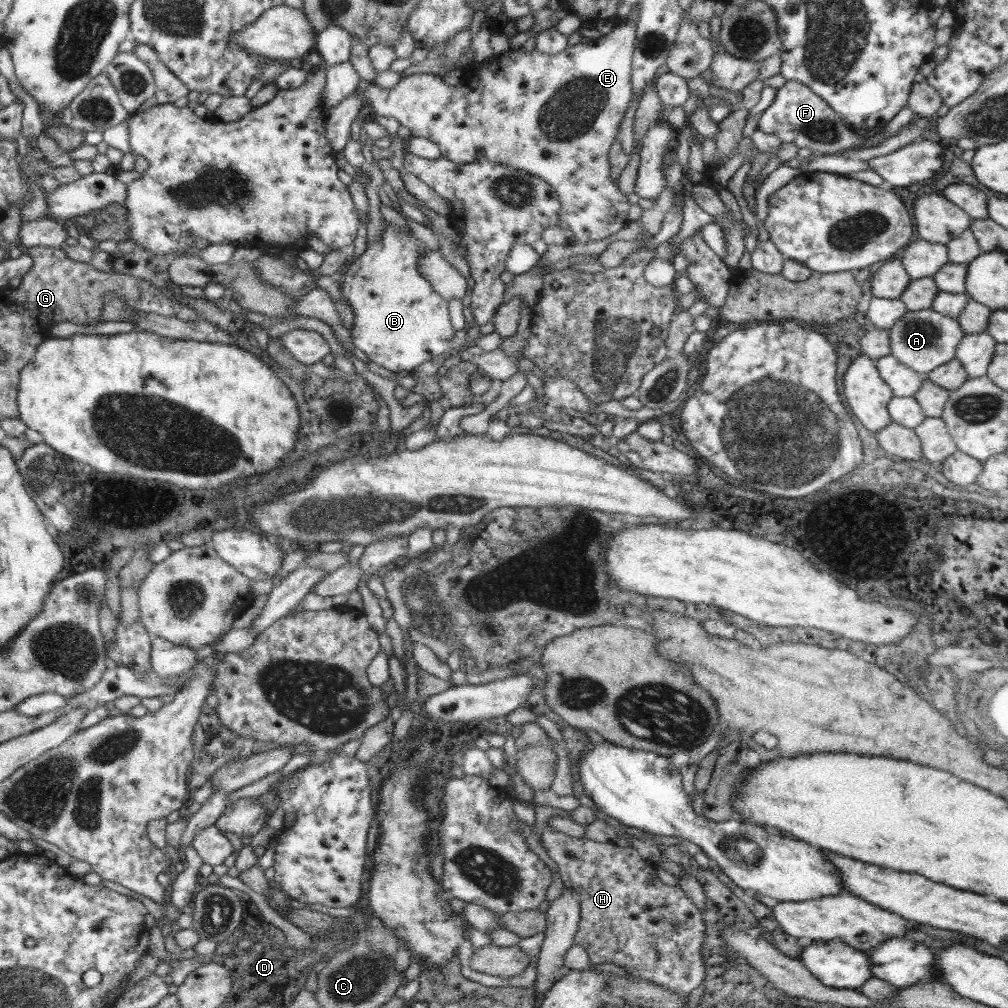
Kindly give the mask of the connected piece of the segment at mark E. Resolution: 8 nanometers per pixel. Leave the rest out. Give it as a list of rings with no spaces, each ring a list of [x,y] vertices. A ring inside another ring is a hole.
[[[626,19],[621,23],[615,22],[613,29],[608,34],[602,35],[597,39],[592,39],[589,42],[580,42],[573,46],[568,45],[562,52],[555,55],[544,54],[536,47],[533,50],[527,50],[524,47],[519,47],[515,50],[510,48],[503,55],[495,55],[489,67],[472,65],[468,68],[462,68],[462,78],[456,86],[448,85],[440,75],[435,75],[434,73],[413,73],[402,77],[391,90],[382,88],[376,84],[361,83],[356,91],[358,91],[359,97],[368,105],[368,110],[374,110],[377,116],[396,118],[402,126],[410,129],[412,133],[411,137],[424,138],[437,144],[442,157],[456,164],[470,164],[480,158],[484,158],[496,164],[525,170],[532,173],[535,177],[542,179],[558,194],[558,200],[561,204],[558,225],[564,228],[564,230],[573,232],[573,236],[578,243],[586,244],[606,238],[611,234],[616,234],[616,232],[622,230],[630,222],[628,220],[628,210],[631,205],[628,203],[628,197],[618,188],[618,179],[611,178],[610,176],[608,157],[610,147],[620,132],[620,122],[622,122],[624,113],[633,96],[631,92],[631,66],[636,39],[635,22],[632,19]]]

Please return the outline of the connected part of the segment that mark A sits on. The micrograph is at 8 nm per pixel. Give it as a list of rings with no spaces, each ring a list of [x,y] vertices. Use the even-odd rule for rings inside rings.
[[[934,310],[908,311],[892,325],[890,334],[891,356],[894,356],[904,367],[920,374],[928,374],[955,358],[958,344],[965,333],[957,319]]]

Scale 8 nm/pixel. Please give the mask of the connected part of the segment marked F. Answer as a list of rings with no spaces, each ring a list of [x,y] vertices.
[[[786,81],[785,84],[778,88],[773,103],[757,117],[758,124],[757,130],[766,134],[774,134],[780,138],[781,142],[792,142],[798,148],[809,148],[812,157],[818,155],[838,155],[845,150],[852,150],[853,148],[864,148],[866,146],[874,146],[882,141],[883,134],[872,136],[867,141],[866,138],[856,134],[853,127],[847,124],[841,116],[838,116],[830,105],[820,98],[811,88],[808,88],[804,83],[796,81]]]

